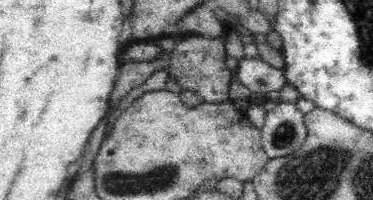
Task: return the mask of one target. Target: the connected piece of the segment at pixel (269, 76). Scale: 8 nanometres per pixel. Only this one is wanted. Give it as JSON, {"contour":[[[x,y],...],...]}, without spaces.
{"contour":[[[242,59],[234,70],[234,79],[252,93],[279,91],[285,84],[283,69],[274,68],[260,59]]]}

